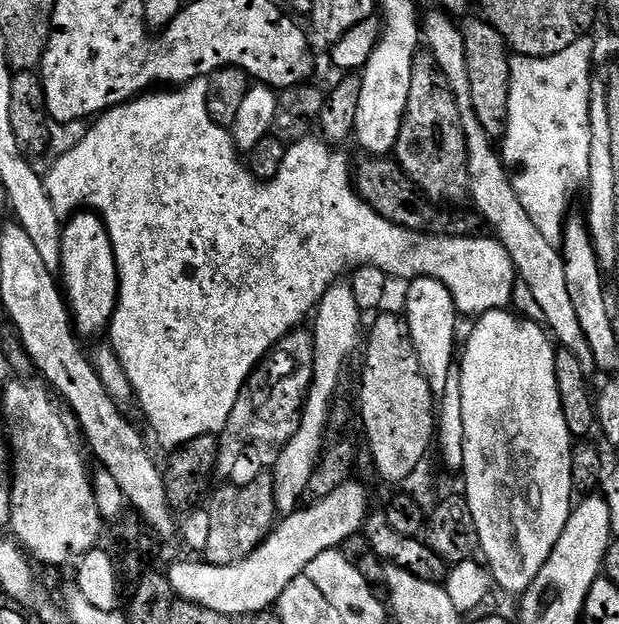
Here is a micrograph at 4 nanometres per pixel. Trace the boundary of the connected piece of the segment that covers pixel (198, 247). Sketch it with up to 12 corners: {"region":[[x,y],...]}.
{"region":[[200,79],[45,173],[107,227],[109,345],[167,451],[358,266],[543,325],[494,236],[420,235],[315,135],[260,181]]}

